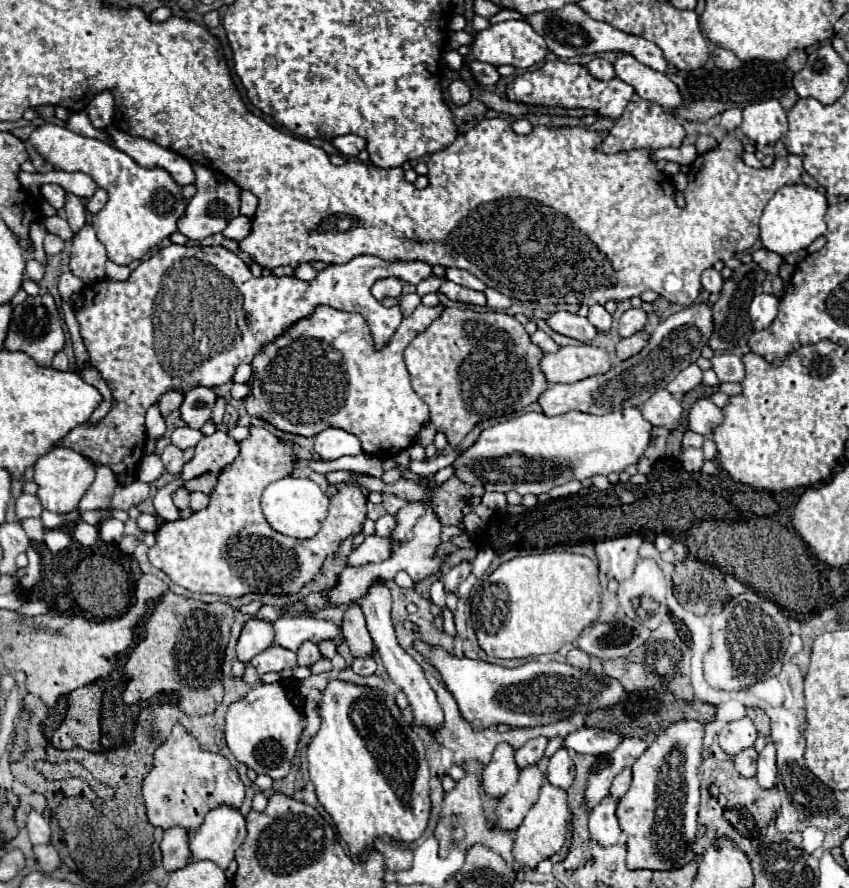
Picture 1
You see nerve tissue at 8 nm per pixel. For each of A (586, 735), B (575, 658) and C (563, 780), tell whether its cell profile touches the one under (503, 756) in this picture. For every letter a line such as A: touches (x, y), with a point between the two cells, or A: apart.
A: apart
B: apart
C: apart

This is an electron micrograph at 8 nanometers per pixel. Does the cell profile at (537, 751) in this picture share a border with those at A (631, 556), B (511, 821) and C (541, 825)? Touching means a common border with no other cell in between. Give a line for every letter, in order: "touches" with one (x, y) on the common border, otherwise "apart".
A: apart
B: touches (527, 766)
C: apart

